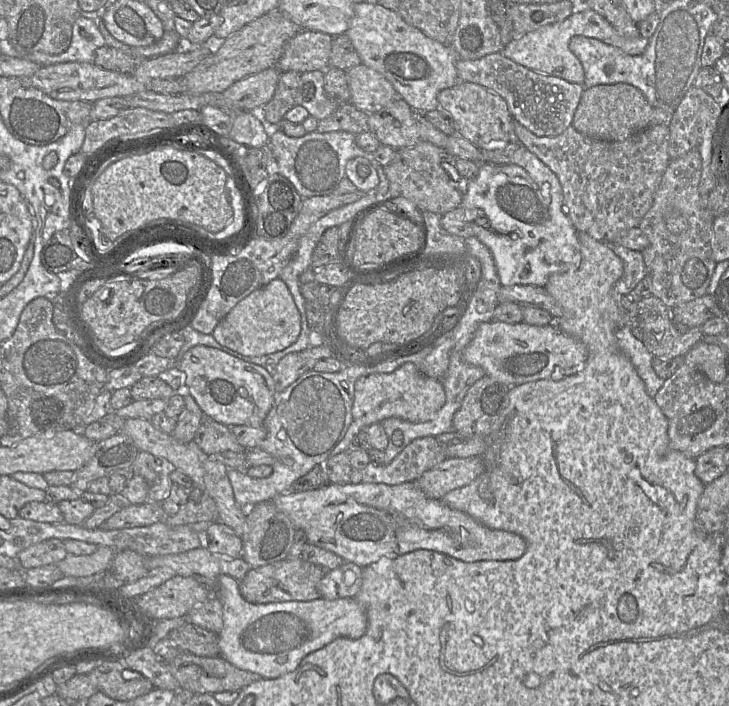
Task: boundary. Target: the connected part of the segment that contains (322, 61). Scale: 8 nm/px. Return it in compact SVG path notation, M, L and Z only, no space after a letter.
M300 30L284 46L276 67L281 72L302 74L313 70L325 71L329 66L333 37L329 34Z

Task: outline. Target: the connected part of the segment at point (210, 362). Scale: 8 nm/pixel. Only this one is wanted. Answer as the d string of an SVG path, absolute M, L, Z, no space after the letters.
M196 345L184 354L178 354L178 367L185 373L186 382L183 389L175 393L183 397L190 394L202 412L209 418L226 426L248 425L259 427L273 408L276 389L272 375L263 367L236 358L219 349Z

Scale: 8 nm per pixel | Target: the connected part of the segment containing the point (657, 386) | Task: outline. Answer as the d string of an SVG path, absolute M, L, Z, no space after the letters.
M629 325L616 330L616 337L619 348L630 359L643 380L648 395L654 398L664 385L665 380L656 374L652 366L653 354L640 340L635 338Z

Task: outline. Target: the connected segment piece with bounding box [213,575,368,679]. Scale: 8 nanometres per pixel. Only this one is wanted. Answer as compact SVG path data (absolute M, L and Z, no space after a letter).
M229 575L218 577L213 596L220 600L223 607L223 628L218 634L220 656L237 668L260 675L260 679L278 678L292 672L307 655L323 648L336 638L358 639L367 629L366 612L354 597L255 604L242 597L239 581Z

